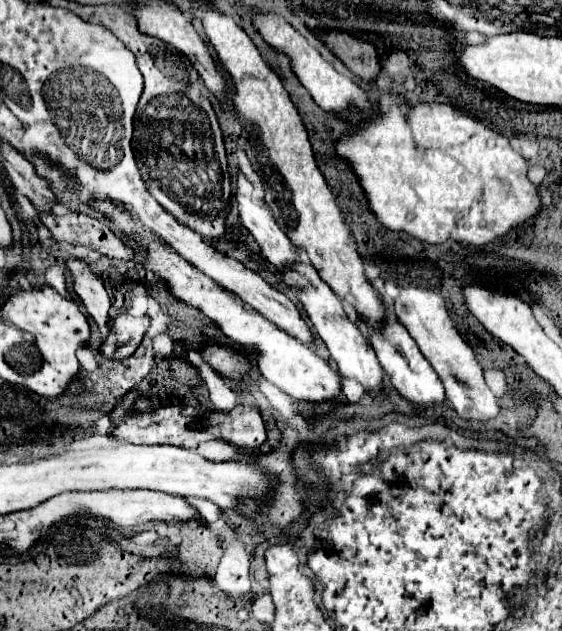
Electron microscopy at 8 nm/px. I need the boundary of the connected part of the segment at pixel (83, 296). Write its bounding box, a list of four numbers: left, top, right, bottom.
[67,259,111,329]

